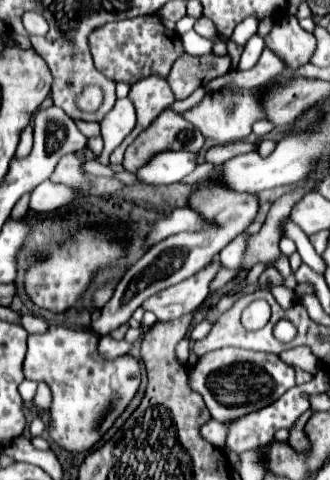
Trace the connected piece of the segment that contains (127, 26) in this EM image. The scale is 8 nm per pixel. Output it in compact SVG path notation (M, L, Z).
M142 16L132 20L110 22L90 34L90 52L96 68L114 82L134 84L150 74L168 76L174 60L184 52L180 36L170 32L158 16Z

